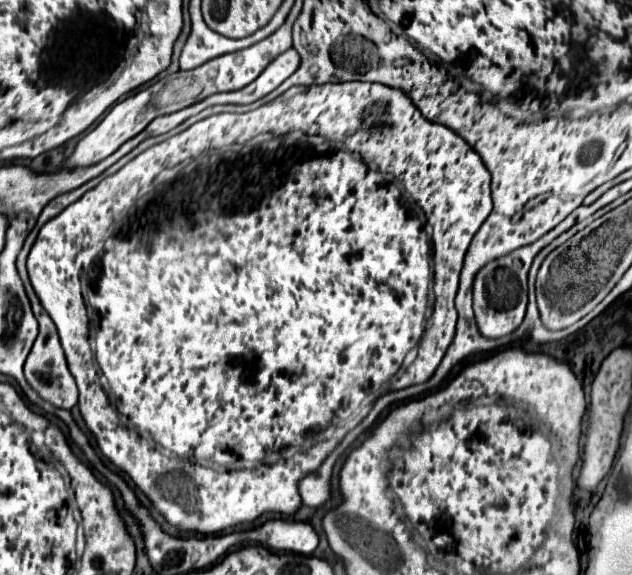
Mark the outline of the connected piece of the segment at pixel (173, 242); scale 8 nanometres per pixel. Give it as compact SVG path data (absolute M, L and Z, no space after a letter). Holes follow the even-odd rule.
M328 82L328 84L318 84L318 86L292 86L292 88L288 88L288 90L286 90L286 92L284 92L284 94L282 94L282 96L278 96L278 98L276 98L276 100L272 100L272 102L268 102L268 104L264 104L264 106L260 106L260 108L256 108L256 110L252 110L252 112L246 112L246 114L216 114L216 116L210 116L210 118L204 118L204 120L200 120L200 122L196 122L196 124L192 124L192 126L190 126L190 128L188 128L188 130L184 130L184 132L180 132L180 134L176 134L176 136L172 136L172 138L168 138L168 140L164 140L164 142L160 142L160 144L156 144L156 146L152 146L152 148L148 148L148 150L144 150L144 152L142 152L142 154L138 154L138 156L136 156L136 158L134 158L134 160L130 160L130 162L128 162L128 164L126 164L126 166L124 166L124 168L120 168L120 170L118 170L118 172L116 172L116 174L112 174L112 176L108 176L108 178L104 178L104 180L102 180L102 182L100 182L100 184L98 184L98 186L96 186L96 188L92 188L92 190L88 190L88 192L86 192L86 194L84 194L84 196L82 196L82 198L80 198L80 200L76 200L76 202L74 202L74 204L70 204L70 206L68 206L68 208L66 208L66 210L64 210L64 212L60 212L60 214L58 214L58 216L54 216L54 218L52 218L52 220L48 220L48 222L46 222L46 224L44 224L44 226L42 226L42 230L40 230L40 234L38 234L38 238L36 238L36 242L34 242L34 246L32 246L32 252L30 252L30 254L28 254L28 262L26 262L26 266L28 266L28 276L30 276L30 282L32 282L32 288L34 288L34 292L36 292L36 296L38 296L38 300L40 300L40 304L42 304L42 308L44 308L44 310L46 310L46 312L48 312L48 316L50 316L50 318L52 318L52 322L54 322L54 324L56 324L56 328L58 328L58 334L60 334L60 342L62 342L62 348L64 348L64 354L66 354L66 360L68 360L68 368L70 368L70 372L72 372L72 376L74 376L74 380L76 380L76 384L78 384L78 392L80 392L80 398L78 398L78 408L80 408L80 414L82 414L82 418L84 418L84 422L86 422L86 426L88 426L88 430L90 430L90 432L92 432L92 434L94 434L94 438L96 438L96 444L98 444L98 448L100 448L100 452L102 452L102 454L104 454L104 456L106 456L106 458L108 458L108 460L110 460L110 462L112 462L112 464L114 464L114 466L116 466L116 468L118 468L118 470L122 470L122 472L126 472L126 474L128 474L128 476L130 476L130 480L132 480L132 482L134 482L134 484L136 484L136 488L138 488L138 490L140 490L140 492L142 492L142 494L146 494L146 496L148 496L148 500L150 500L150 502L152 502L152 506L154 506L154 508L156 508L156 510L158 510L158 512L160 512L160 514L162 514L162 516L164 516L164 520L166 520L166 522L168 522L168 524L170 524L170 526L174 526L174 528L176 528L176 530L180 530L180 532L198 532L198 534L202 534L202 536L212 536L212 534L220 534L220 532L222 532L222 530L226 530L226 528L234 528L234 526L238 526L238 524L252 524L252 522L254 522L254 520L258 520L258 518L260 518L260 516L264 516L264 514L280 514L280 516L284 516L284 518L290 518L290 516L294 516L294 514L296 514L296 512L298 512L298 510L300 510L300 508L302 508L302 498L300 498L300 492L298 492L298 484L300 484L300 480L302 480L302 478L304 478L304 476L308 476L308 474L312 474L312 472L316 472L316 470L318 470L318 468L320 468L320 464L322 464L322 462L324 462L324 458L326 458L326 456L328 456L328 454L330 454L330 452L332 452L332 450L334 450L334 448L336 448L336 446L338 446L338 444L340 444L340 440L342 440L342 438L344 438L344 437L345 437L345 435L346 435L346 434L347 434L347 433L348 433L348 432L349 432L349 431L351 431L351 430L350 430L350 428L344 428L344 422L346 422L346 420L350 420L350 418L352 418L352 414L354 414L354 412L356 412L356 410L358 410L358 408L360 408L360 406L362 406L362 400L364 400L364 398L368 398L368 396L370 396L370 394L374 394L374 392L376 392L376 397L377 397L377 398L379 398L379 397L380 397L380 396L381 396L381 395L383 395L383 394L385 394L385 393L387 393L387 392L388 392L388 391L393 391L393 390L402 390L402 388L408 388L408 386L414 386L414 384L424 384L424 382L428 382L428 380L430 380L430 378L432 378L432 376L434 376L434 372L436 372L436 368L438 368L438 364L440 364L440 362L442 362L442 358L444 358L444 354L446 354L446 350L448 350L448 346L450 346L450 344L452 344L452 340L454 340L454 334L456 334L456 318L458 318L458 314L456 314L456 308L454 308L454 298L456 298L456 292L458 292L458 278L460 278L460 270L462 270L462 262L464 262L464 254L466 254L466 250L468 250L468 246L470 246L470 240L472 240L472 238L474 238L474 234L476 234L476 232L478 232L478 228L480 228L480 226L482 226L482 224L484 224L484 220L486 220L486 218L488 218L488 214L490 214L490 212L492 212L492 198L490 198L490 172L488 172L488 168L486 168L486 166L484 166L484 162L482 162L482 158L480 158L480 156L478 156L478 154L476 154L476 152L474 152L474 150L472 150L472 148L470 148L470 146L468 146L468 144L466 144L466 142L464 142L464 140L462 140L462 138L460 138L460 136L458 136L458 134L456 134L456 132L454 132L454 130L450 130L450 128L446 128L446 126L442 126L442 124L434 124L434 122L430 122L430 120L426 120L426 118L424 118L424 116L422 116L422 114L420 114L420 110L418 110L418 108L416 108L416 106L414 106L414 104L412 104L412 100L410 100L410 98L408 98L408 96L406 96L406 94L404 94L404 92L402 92L402 90L396 90L396 88L390 88L390 86L382 86L382 84L372 84L372 82L338 82L338 84L330 84L330 82ZM288 131L294 131L294 132L293 132L293 136L292 136L292 137L294 137L294 138L295 138L295 137L296 137L296 146L290 146L290 148L287 148L287 147L286 147L286 146L284 146L284 144L282 144L282 142L283 142L283 141L284 141L284 139L285 139L285 136L286 136L286 135L287 135L287 132L288 132ZM323 142L342 142L342 144L346 144L346 148L348 148L348 150L352 150L352 152L358 152L358 154L360 154L360 156L362 156L362 160L356 160L356 158L354 158L354 156L352 156L352 154L350 154L350 152L346 152L346 150L344 150L344 148L336 148L336 146L332 146L332 152L328 152L328 154L326 154L326 155L325 155L325 156L323 156L323 157L324 157L324 158L312 158L312 156L320 156L320 148L324 148L324 144L321 144L321 143L323 143ZM364 160L376 160L376 164L378 164L378 170L380 170L380 172L390 172L390 174L394 174L394 178L396 178L396 180L398 180L398 182L402 182L402 184L404 184L404 188L406 188L406 190L408 190L408 192L410 192L410 196L412 196L412 198L414 198L414 200L416 200L416 202L418 202L418 206L420 206L420 208L422 208L422 210L424 210L424 212L426 212L426 216L428 216L428 220L429 220L429 222L430 222L430 223L432 223L432 225L433 225L433 232L432 232L432 242L430 242L430 238L428 238L428 234L426 234L426 230L424 230L424 222L422 222L422 220L420 220L420 216L418 216L418 210L414 210L414 208L412 208L412 206L410 206L410 204L408 204L408 202L406 202L406 200L404 200L404 198L402 198L402 192L400 192L400 188L398 188L398 186L396 186L396 180L384 180L384 178L383 178L383 177L381 177L381 176L380 176L380 175L379 175L379 173L378 173L378 172L376 172L376 171L370 171L370 170L369 170L369 169L368 169L368 166L366 166L366 162L364 162ZM165 168L171 168L171 169L173 169L173 174L175 174L175 172L176 172L176 171L177 171L177 169L179 169L179 168L180 168L180 170L179 170L179 173L177 173L177 177L178 177L178 178L176 178L176 177L175 177L175 178L173 178L173 181L171 181L171 182L168 182L168 184L166 184L166 183L165 183L165 181L164 181L164 179L163 179L163 180L162 180L162 178L160 178L160 177L159 177L159 176L158 176L158 175L159 175L159 174L160 174L160 172L162 172L162 170L164 170L164 169L165 169ZM240 184L304 184L304 186L280 186L280 188L276 188L276 192L268 192L268 196L260 196L260 200L256 200L256 204L252 204L252 208L240 208L240 212L220 212L220 216L212 216L212 200L222 200L222 196L238 196L238 192L240 192ZM160 192L168 192L168 196L164 196L164 200L168 200L168 204L184 204L184 208L160 208ZM190 216L202 216L202 224L190 224ZM102 238L106 238L106 240L104 240L104 244L102 244L102 252L100 252L100 258L98 258L98 262L94 262L94 264L92 264L92 266L90 266L90 268L88 268L88 270L85 270L85 269L84 269L84 262L88 262L88 260L90 260L90 258L92 258L92 246L94 246L94 244L98 244L98 242L100 242L100 240L102 240ZM430 246L432 246L432 248L431 248L431 255L432 255L432 257L433 257L433 256L434 256L434 294L436 294L436 302L434 302L434 314L432 314L432 316L430 316L430 320L428 320L428 330L426 330L426 336L424 336L424 340L422 340L422 342L420 342L420 338L422 338L422 334L424 334L424 328L426 328L426 308L428 308L428 286L430 286ZM82 278L87 278L87 279L88 279L88 287L81 287L81 292L80 292L80 283L81 283L81 279L82 279ZM84 300L85 300L85 303L86 303L86 304L87 304L87 303L88 303L88 304L89 304L89 305L90 305L90 306L92 306L92 320L94 320L94 322L90 322L90 320L88 320L88 318L86 318L86 312L84 312ZM88 324L94 324L94 354L92 354L92 350L90 350L90 348L88 348ZM418 342L420 342L420 352L418 352L418 358L416 358L416 360L414 360L414 364L412 364L412 366L410 366L410 368L408 368L408 370L406 370L406 374L404 374L404 376L396 376L396 372L398 372L398 370L400 370L400 366L402 366L402 362L404 362L404 358L406 358L406 354L408 354L408 352L410 352L410 350L412 350L412 348L414 348L414 346L416 346L416 344L418 344ZM322 430L326 430L326 432L324 432L324 436L326 436L326 438L324 438L324 440L316 440L316 436L318 436L318 434L320 434L320 432L322 432Z

